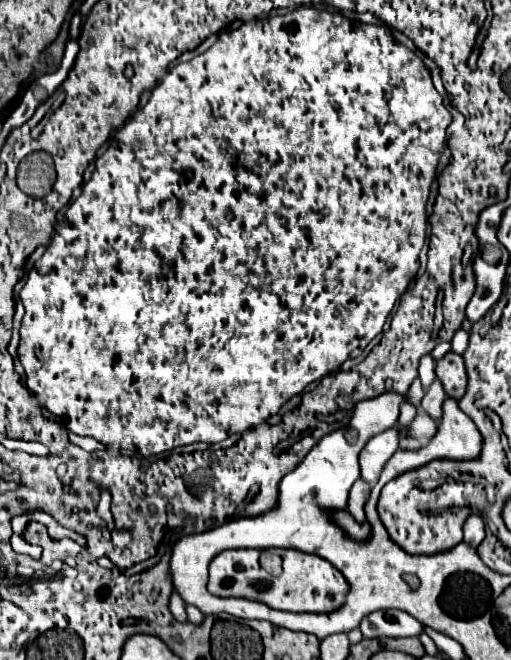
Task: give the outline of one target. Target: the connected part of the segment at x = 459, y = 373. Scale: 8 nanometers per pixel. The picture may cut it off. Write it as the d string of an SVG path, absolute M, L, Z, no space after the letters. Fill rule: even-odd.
M448 351L442 359L436 361L436 377L442 381L446 395L460 399L466 391L466 371L464 361L454 351Z

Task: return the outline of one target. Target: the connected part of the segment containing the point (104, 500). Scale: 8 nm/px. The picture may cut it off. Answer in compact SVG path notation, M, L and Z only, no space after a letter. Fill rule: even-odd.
M101 489L100 493L100 501L97 506L97 514L105 520L105 516L108 518L111 517L111 505L112 505L112 498L110 492L107 489Z

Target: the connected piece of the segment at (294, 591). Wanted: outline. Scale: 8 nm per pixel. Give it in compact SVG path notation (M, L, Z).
M230 549L218 553L210 563L208 591L216 597L244 597L262 601L272 609L298 613L330 613L344 603L348 583L344 575L328 561L296 549L276 549L276 553L284 559L284 571L278 577L268 575L258 565L260 549Z

